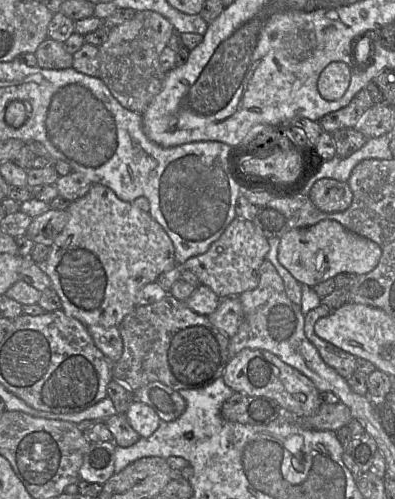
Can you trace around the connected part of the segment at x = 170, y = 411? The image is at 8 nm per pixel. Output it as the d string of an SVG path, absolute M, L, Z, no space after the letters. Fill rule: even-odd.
M161 382L148 383L132 392L135 401L150 406L165 422L178 419L186 409L186 401L178 391Z

